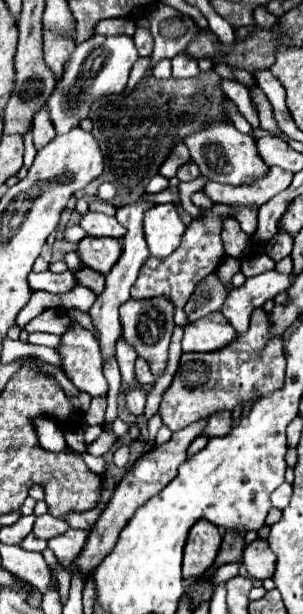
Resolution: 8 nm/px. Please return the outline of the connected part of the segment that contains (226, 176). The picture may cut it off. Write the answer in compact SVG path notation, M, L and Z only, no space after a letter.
M213 124L211 128L205 128L193 136L187 136L185 144L191 152L193 162L199 166L201 174L207 180L229 184L229 186L243 186L243 184L255 184L259 178L267 176L269 172L269 166L261 160L259 152L255 152L253 138L247 134L241 134L231 124Z

